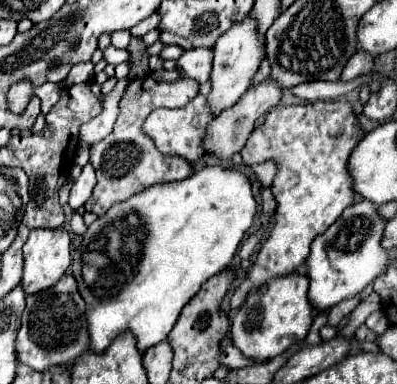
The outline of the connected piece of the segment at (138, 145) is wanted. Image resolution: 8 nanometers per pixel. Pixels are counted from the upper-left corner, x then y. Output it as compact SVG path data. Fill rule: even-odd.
M141 77L129 81L121 101L119 101L119 117L113 127L113 131L91 147L91 163L97 171L97 185L93 189L91 199L85 203L85 211L91 211L95 215L105 215L107 209L113 203L127 201L131 195L143 191L149 185L161 183L161 181L173 181L173 179L185 179L193 173L193 165L185 159L179 159L177 155L163 155L151 143L151 137L143 131L143 119L159 107L183 107L191 99L199 95L199 83L193 79L181 77L173 83L155 81L153 77Z

